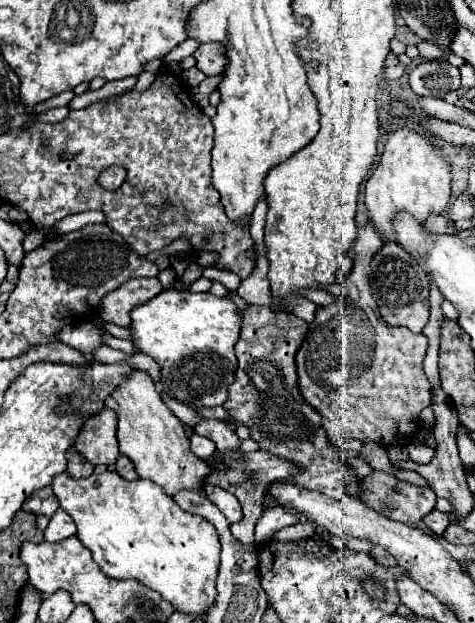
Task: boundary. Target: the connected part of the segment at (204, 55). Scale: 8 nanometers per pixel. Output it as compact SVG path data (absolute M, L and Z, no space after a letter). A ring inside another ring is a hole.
M216 43L200 45L200 47L196 49L194 57L196 57L196 67L198 67L204 75L222 75L224 67L226 67L224 51L222 51Z

